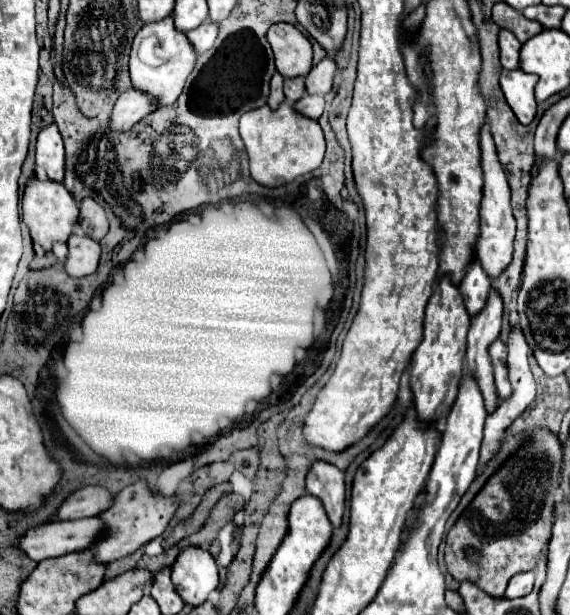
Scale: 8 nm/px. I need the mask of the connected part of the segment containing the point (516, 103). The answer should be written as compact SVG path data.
M521 69L515 71L501 71L501 89L505 93L505 99L513 113L517 115L519 123L529 125L535 119L537 103L535 103L535 89L537 75L523 73Z

